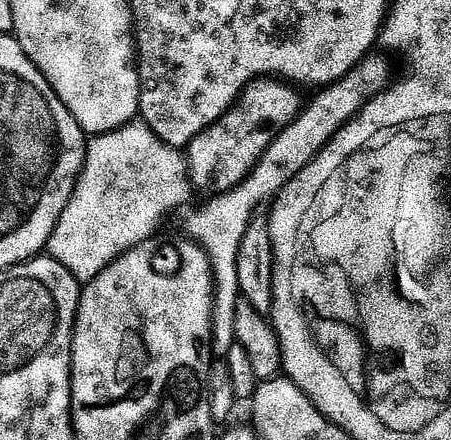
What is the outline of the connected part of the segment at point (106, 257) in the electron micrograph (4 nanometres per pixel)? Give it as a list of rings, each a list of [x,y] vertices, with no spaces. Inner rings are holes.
[[[130,122],[114,132],[105,132],[88,141],[85,165],[81,171],[71,202],[59,218],[47,245],[48,255],[59,262],[79,282],[95,279],[123,253],[140,248],[172,208],[177,208],[191,192],[187,179],[187,162],[178,149],[163,143],[143,122]]]

